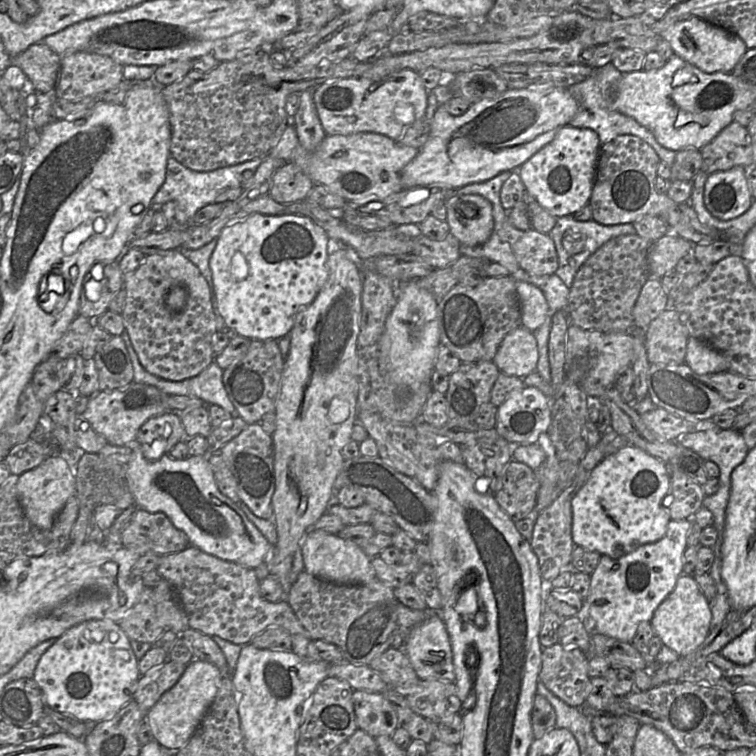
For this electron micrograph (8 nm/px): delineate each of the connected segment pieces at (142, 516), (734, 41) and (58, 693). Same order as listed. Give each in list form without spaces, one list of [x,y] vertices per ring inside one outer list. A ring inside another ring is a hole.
[[[137,509],[122,534],[122,544],[141,555],[147,552],[166,555],[183,551],[190,542],[187,535],[176,528],[164,513]]]
[[[697,17],[674,23],[661,38],[670,44],[674,54],[705,73],[730,73],[747,50],[737,35]]]
[[[109,619],[88,620],[69,628],[55,640],[40,658],[33,678],[44,694],[46,705],[96,724],[113,717],[134,700],[141,676],[138,662],[119,623]]]

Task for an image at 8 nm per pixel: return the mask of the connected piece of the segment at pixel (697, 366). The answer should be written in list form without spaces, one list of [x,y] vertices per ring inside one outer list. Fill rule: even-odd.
[[[689,337],[685,364],[698,375],[728,371],[726,359],[706,342]]]

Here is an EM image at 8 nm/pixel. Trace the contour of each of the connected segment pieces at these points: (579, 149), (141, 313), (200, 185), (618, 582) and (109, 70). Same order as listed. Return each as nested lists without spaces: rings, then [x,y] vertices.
[[[571,125],[561,127],[550,143],[517,167],[526,191],[553,216],[574,214],[589,203],[600,147],[595,131]]]
[[[166,250],[145,255],[143,262],[124,278],[126,291],[124,310],[121,313],[125,330],[144,369],[168,381],[183,381],[193,378],[214,361],[212,339],[216,333],[209,287],[199,269],[178,250]]]
[[[172,155],[167,160],[166,177],[163,185],[152,198],[152,207],[160,210],[161,206],[169,201],[177,201],[186,214],[187,223],[194,214],[209,204],[236,200],[243,192],[242,174],[246,170],[256,172],[262,158],[255,158],[240,164],[218,168],[208,172],[193,171],[179,163]]]
[[[687,519],[670,520],[667,531],[660,540],[641,545],[618,559],[601,555],[595,571],[591,574],[590,590],[586,599],[585,615],[591,632],[632,643],[639,625],[651,620],[656,608],[671,593],[678,577],[683,574],[683,554],[688,547],[687,534],[690,526],[691,522]]]
[[[78,51],[61,56],[61,66],[55,92],[58,99],[80,101],[116,88],[124,79],[123,66],[108,56]]]

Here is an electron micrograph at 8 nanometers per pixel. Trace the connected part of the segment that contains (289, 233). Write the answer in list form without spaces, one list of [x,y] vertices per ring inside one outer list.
[[[252,214],[229,221],[209,260],[218,310],[225,324],[251,340],[279,340],[290,334],[297,313],[315,300],[327,282],[327,260],[332,251],[326,232],[308,217]]]

